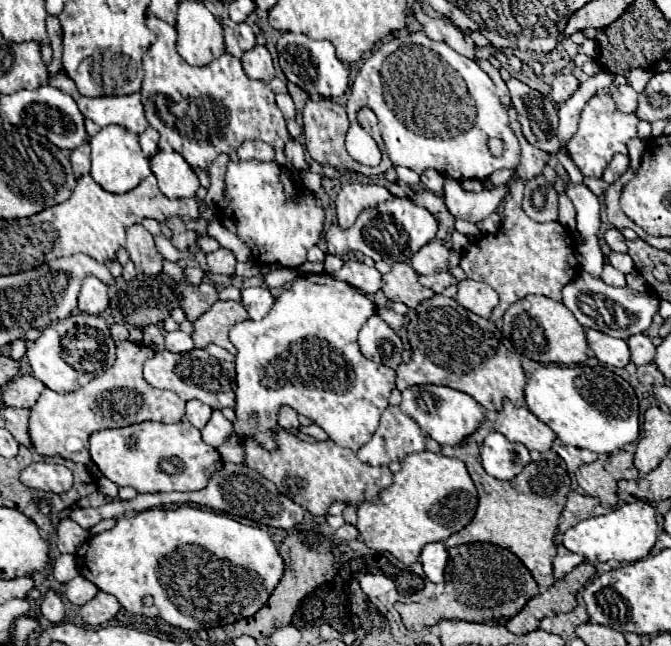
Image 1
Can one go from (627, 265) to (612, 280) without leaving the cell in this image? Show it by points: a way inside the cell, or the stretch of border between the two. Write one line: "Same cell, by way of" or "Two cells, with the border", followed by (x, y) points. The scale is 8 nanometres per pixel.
Two cells, with the border (607, 260), (611, 263), (611, 266), (614, 266), (617, 270), (619, 270), (619, 272), (623, 272), (623, 274), (626, 275)

